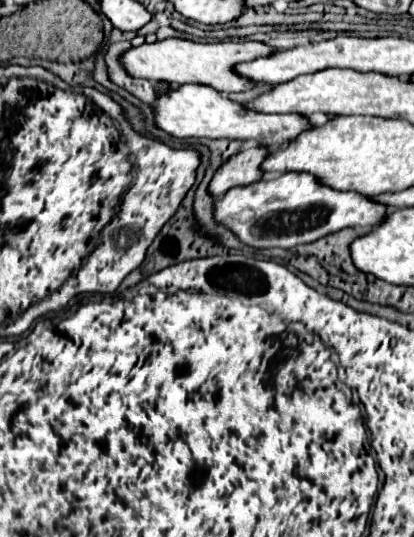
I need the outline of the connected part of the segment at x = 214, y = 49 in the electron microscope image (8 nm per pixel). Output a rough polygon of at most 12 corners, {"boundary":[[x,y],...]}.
{"boundary":[[168,38],[130,48],[132,78],[242,92],[238,62],[268,56],[262,42]]}

